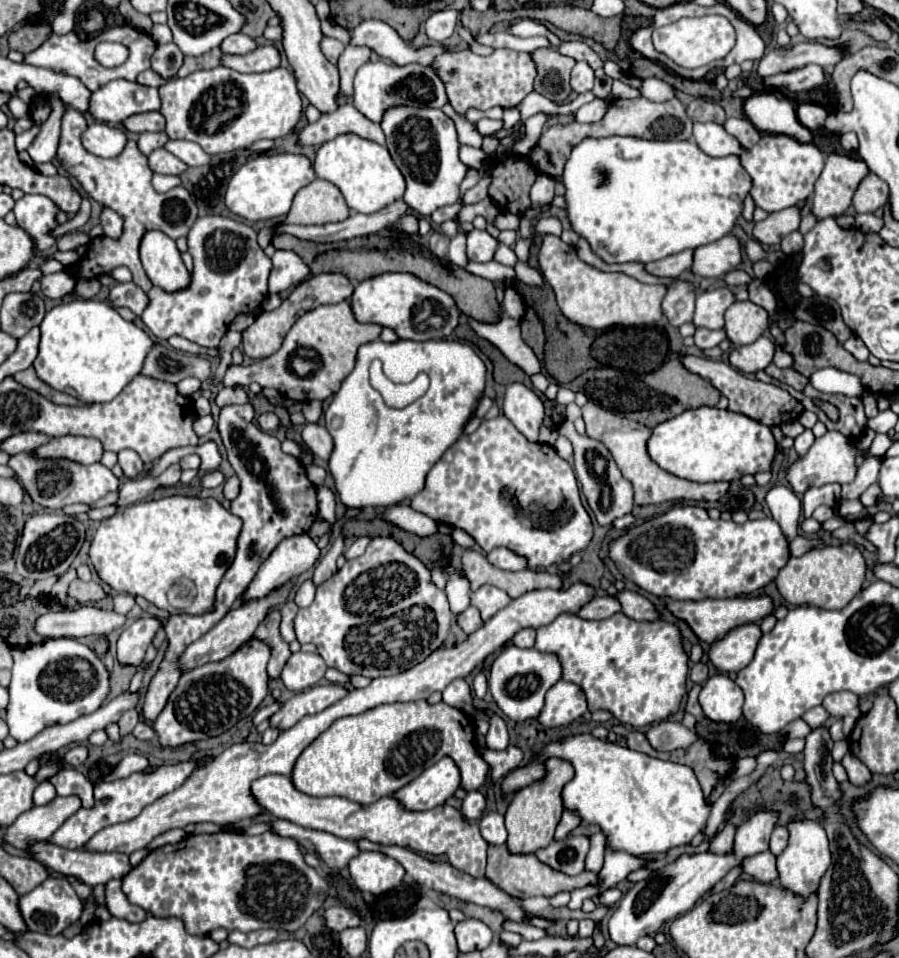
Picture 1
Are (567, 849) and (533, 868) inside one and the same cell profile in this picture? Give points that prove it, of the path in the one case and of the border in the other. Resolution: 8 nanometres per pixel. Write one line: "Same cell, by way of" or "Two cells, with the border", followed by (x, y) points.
Two cells, with the border (535, 854), (536, 858), (544, 862), (545, 865), (564, 874), (578, 875), (585, 870)

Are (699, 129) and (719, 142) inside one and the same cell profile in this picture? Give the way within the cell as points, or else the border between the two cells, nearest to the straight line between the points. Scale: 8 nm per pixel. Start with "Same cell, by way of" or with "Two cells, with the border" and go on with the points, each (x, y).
Same cell, by way of (706, 142)

